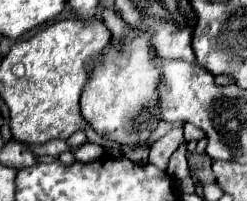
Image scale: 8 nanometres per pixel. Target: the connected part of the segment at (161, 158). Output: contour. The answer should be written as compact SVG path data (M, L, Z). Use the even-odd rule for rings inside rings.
M172 128L168 134L164 134L160 140L156 140L150 146L150 162L158 166L160 170L166 170L170 156L176 152L176 148L184 142L182 128Z

